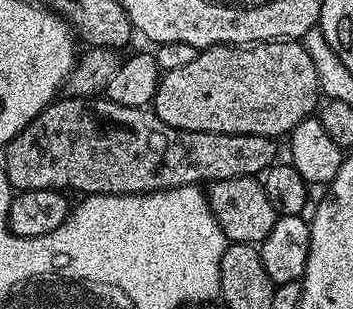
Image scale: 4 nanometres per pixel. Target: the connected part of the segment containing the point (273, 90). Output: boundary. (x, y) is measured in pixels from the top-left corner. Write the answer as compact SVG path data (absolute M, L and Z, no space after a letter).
M301 41L222 45L198 50L195 61L164 72L151 110L175 129L285 137L318 110L319 92L315 66Z

